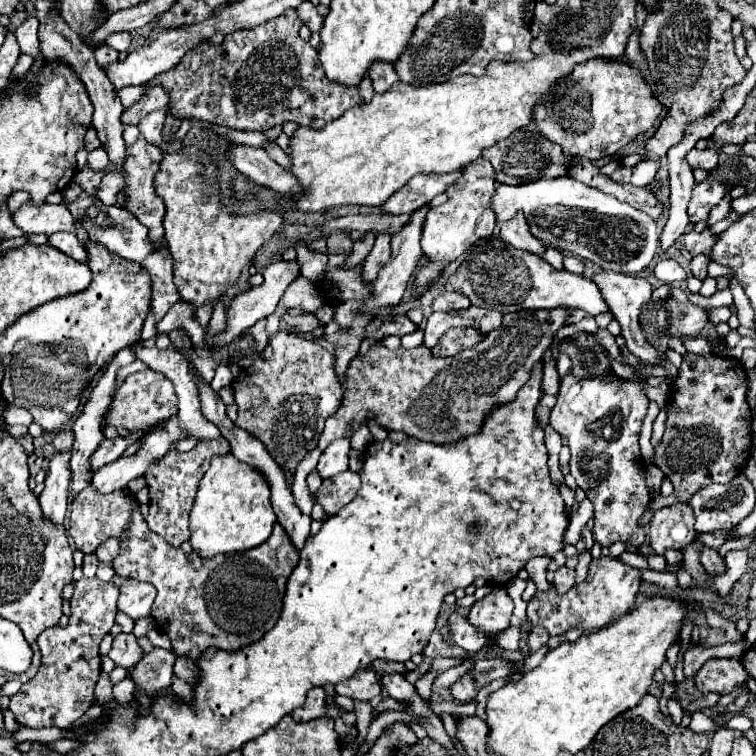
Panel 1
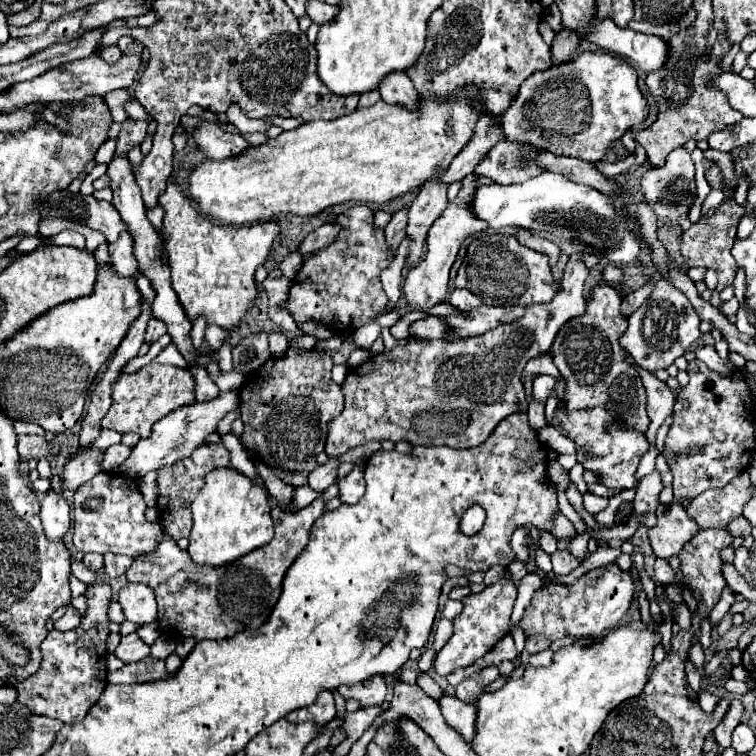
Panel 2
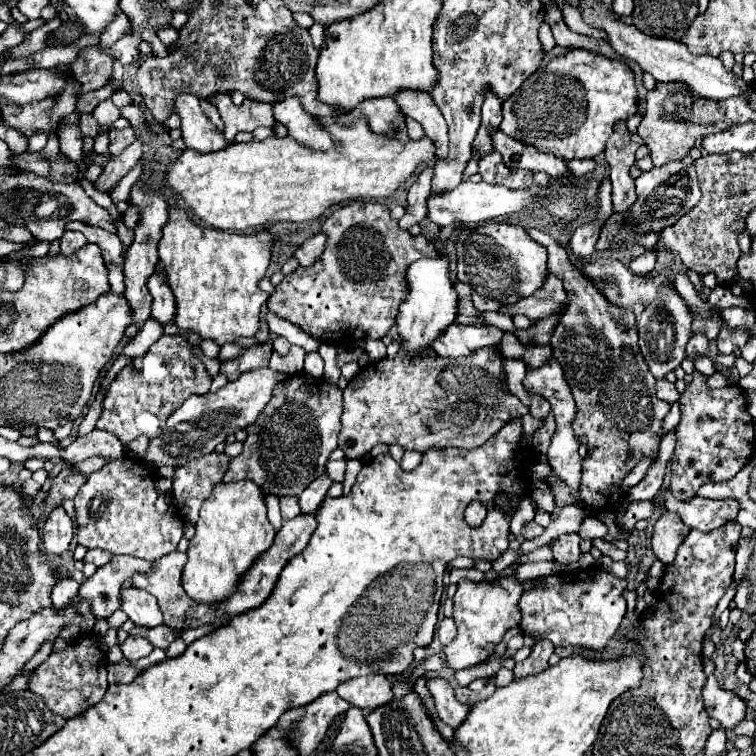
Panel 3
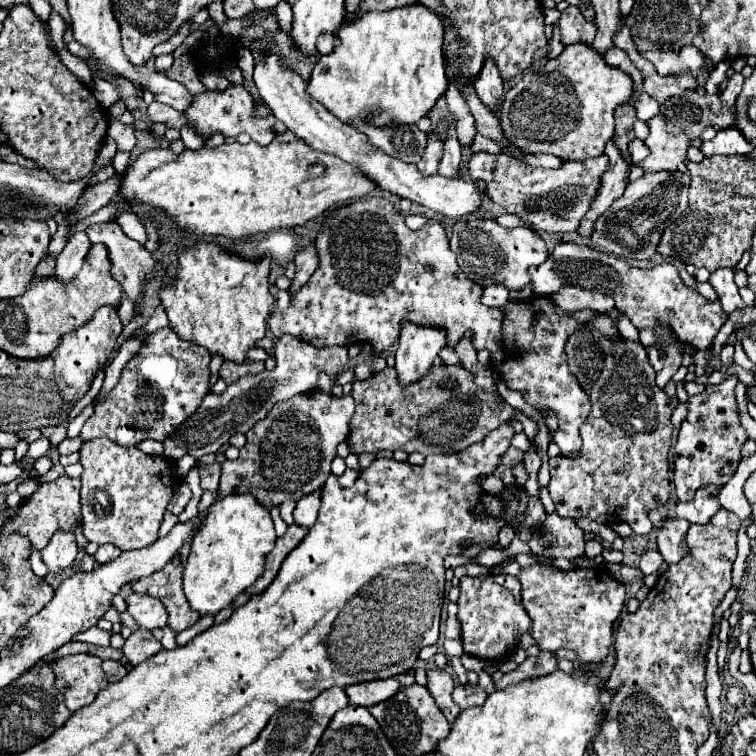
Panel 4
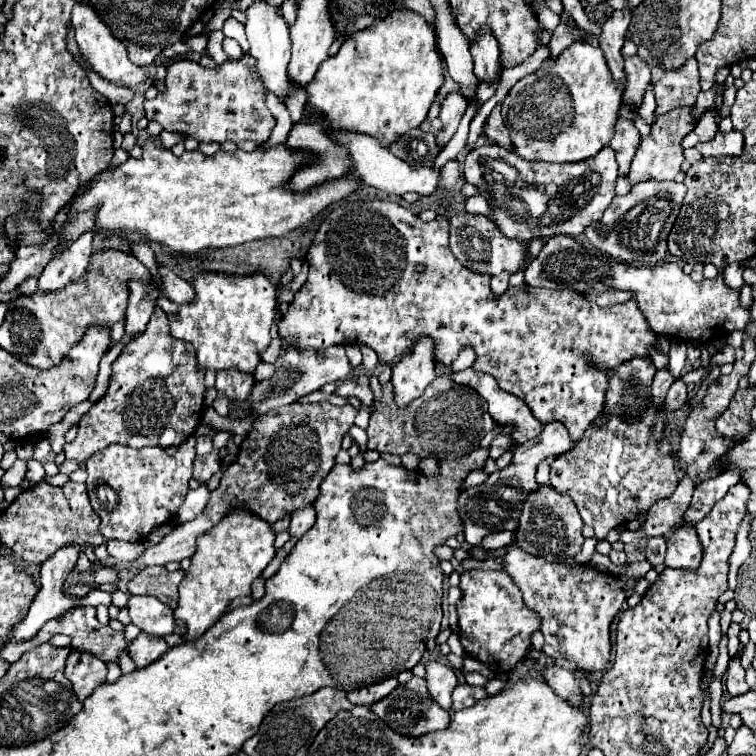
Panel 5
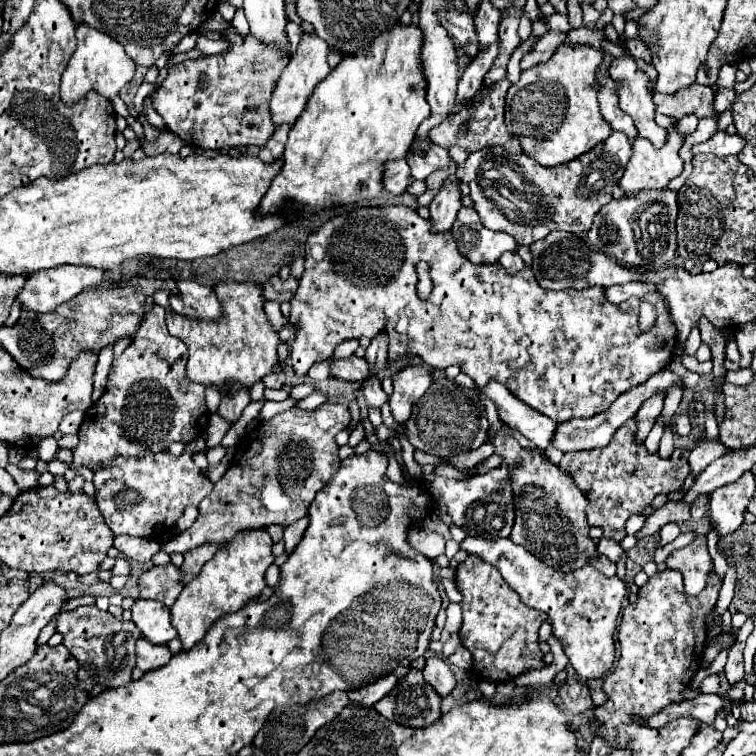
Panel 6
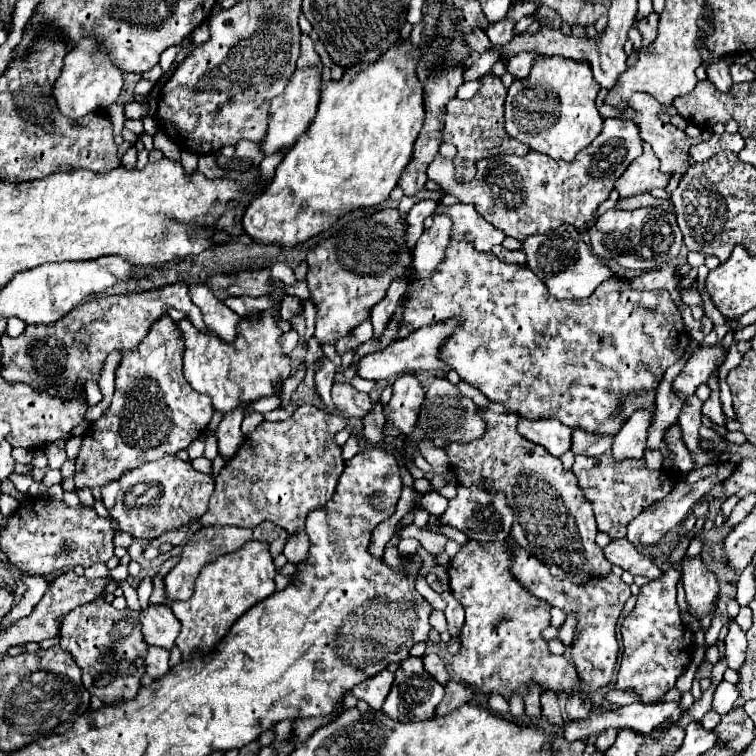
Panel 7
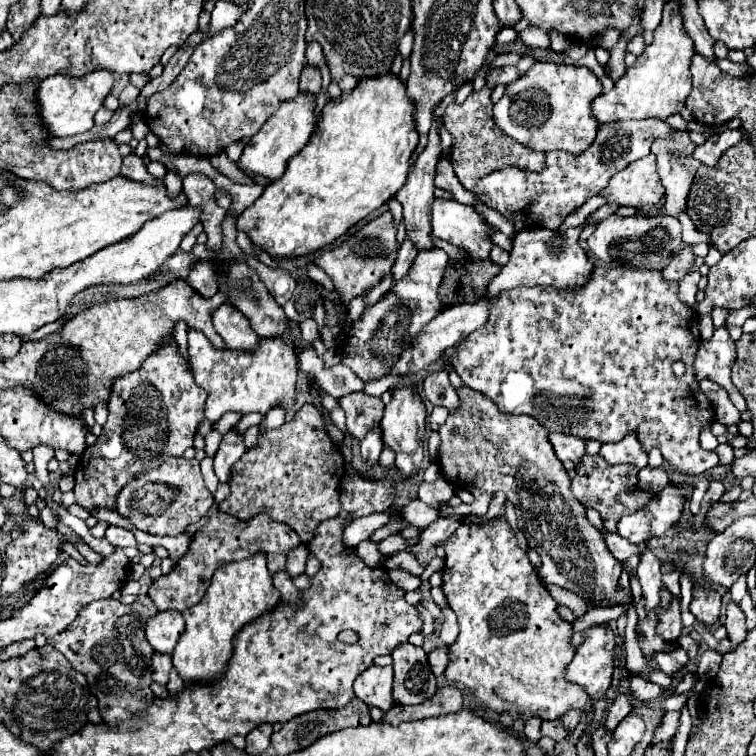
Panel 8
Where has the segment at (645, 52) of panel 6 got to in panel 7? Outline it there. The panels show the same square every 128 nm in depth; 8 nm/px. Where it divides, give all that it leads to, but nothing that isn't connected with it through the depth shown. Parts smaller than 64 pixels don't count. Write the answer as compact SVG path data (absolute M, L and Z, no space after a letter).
M652 12L650 16L646 16L646 18L642 18L642 20L638 22L638 30L640 30L642 36L644 36L644 46L654 40L656 28L658 28L658 14L656 14L656 12Z

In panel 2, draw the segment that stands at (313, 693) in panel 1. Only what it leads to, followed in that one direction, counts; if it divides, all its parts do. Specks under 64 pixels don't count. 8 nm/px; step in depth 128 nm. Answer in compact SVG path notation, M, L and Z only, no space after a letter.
M322 692L314 704L290 712L286 716L286 720L290 720L290 722L312 722L312 724L324 726L330 720L334 720L334 716L336 716L334 696L332 696L332 692Z

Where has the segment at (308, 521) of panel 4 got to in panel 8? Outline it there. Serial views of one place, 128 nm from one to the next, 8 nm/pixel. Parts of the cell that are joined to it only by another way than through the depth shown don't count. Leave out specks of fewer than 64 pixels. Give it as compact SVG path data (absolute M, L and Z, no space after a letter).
M304 544L294 548L294 552L290 552L288 562L286 562L286 570L288 570L290 578L296 578L296 576L304 574L304 570L306 570L306 558L308 558L308 548Z

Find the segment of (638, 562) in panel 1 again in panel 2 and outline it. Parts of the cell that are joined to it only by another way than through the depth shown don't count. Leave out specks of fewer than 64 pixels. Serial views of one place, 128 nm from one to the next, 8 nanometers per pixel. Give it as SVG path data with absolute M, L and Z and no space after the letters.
M609 546L599 547L595 552L586 556L574 572L566 574L566 576L556 576L554 572L548 572L546 576L552 580L552 582L562 582L562 584L572 584L578 576L583 576L590 570L606 566L610 563L615 562L615 560L621 555L620 548L612 548Z

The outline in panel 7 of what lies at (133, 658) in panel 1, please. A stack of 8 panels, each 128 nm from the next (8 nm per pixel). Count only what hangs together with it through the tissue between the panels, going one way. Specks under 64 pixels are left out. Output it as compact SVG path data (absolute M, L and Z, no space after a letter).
M148 648L146 674L150 674L154 680L166 676L170 672L168 658L170 658L170 650L164 650L164 648Z

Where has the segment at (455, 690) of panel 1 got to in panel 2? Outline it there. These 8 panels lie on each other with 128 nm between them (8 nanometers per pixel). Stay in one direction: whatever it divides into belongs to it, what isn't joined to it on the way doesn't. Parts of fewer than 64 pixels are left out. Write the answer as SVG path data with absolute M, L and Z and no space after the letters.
M484 668L476 676L466 678L456 686L456 698L462 702L474 702L498 678L498 674L498 668Z

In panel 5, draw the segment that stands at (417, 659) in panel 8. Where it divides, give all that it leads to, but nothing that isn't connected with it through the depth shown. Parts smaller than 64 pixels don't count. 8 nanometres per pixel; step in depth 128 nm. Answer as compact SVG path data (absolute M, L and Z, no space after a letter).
M414 676L406 684L398 684L398 688L394 692L390 692L390 696L378 700L378 704L374 704L370 708L390 728L394 728L396 732L408 734L408 736L422 736L422 734L432 732L432 730L448 728L448 724L450 724L450 714L432 700L430 692L426 688L426 680L424 678L418 678L418 676Z

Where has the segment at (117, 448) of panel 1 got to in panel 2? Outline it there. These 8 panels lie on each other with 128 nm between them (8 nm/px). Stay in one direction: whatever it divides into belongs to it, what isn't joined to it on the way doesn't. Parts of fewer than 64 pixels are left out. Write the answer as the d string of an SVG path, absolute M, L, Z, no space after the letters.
M86 452L82 456L76 456L72 462L64 466L62 486L66 490L76 490L80 488L80 484L92 480L100 472L98 468L100 460L102 460L102 452Z

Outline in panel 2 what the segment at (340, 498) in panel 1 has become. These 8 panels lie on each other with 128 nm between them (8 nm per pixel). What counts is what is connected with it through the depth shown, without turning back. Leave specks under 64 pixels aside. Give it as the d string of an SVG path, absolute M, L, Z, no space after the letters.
M356 464L354 470L338 480L338 486L340 486L340 496L342 496L342 502L346 504L356 504L362 494L364 494L364 478L362 478L362 464Z

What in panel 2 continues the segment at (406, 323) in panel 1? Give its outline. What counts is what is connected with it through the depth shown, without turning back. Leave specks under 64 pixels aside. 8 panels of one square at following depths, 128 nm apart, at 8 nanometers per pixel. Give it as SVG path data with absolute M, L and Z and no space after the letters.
M426 316L422 320L416 320L410 324L410 336L412 338L436 338L436 340L446 340L450 334L450 326L442 316Z

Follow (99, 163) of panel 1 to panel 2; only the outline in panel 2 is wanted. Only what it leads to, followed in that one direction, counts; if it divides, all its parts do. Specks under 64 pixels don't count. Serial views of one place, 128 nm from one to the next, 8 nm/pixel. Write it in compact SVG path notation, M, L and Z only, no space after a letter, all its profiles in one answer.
M106 140L106 142L98 148L98 152L96 152L96 162L106 162L106 164L110 164L110 160L112 160L112 156L114 156L114 150L116 150L116 142L118 142L118 140Z

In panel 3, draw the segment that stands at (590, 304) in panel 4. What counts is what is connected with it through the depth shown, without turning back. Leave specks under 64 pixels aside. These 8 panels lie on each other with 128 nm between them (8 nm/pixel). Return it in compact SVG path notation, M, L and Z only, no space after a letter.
M548 274L544 286L538 292L534 292L528 298L522 298L516 306L502 306L500 312L508 316L526 314L530 320L536 322L556 314L562 308L562 302L566 302L566 290L562 286L562 280L554 274Z

